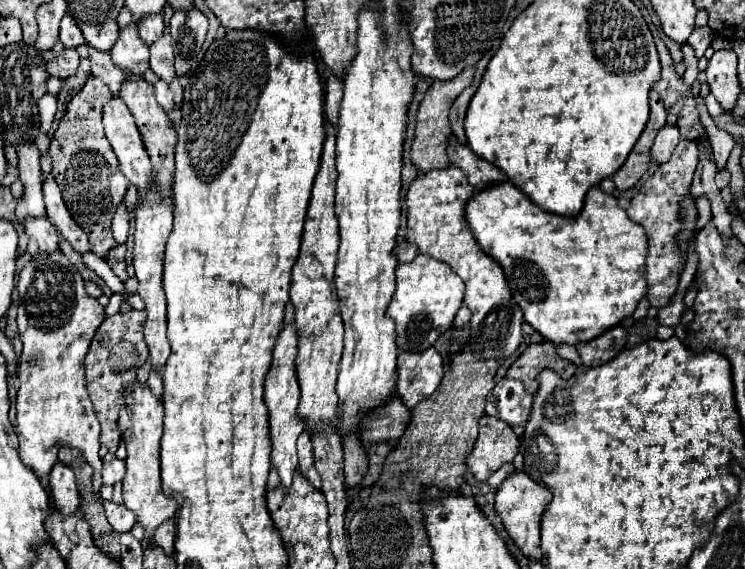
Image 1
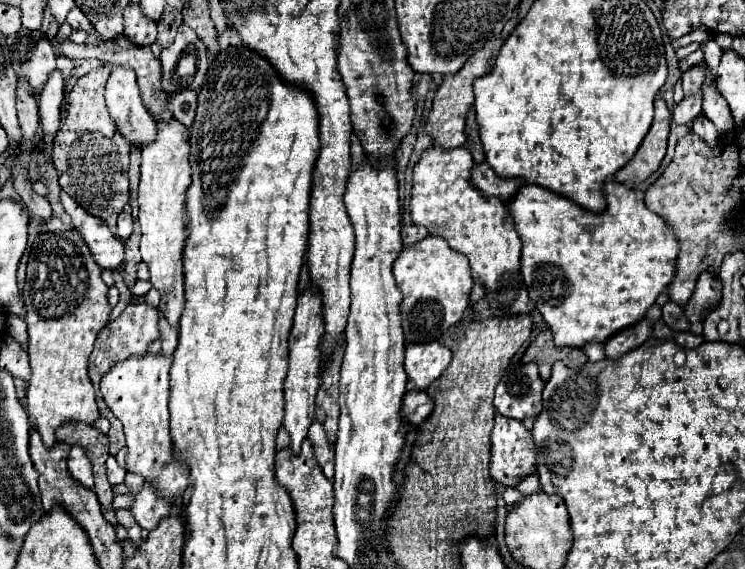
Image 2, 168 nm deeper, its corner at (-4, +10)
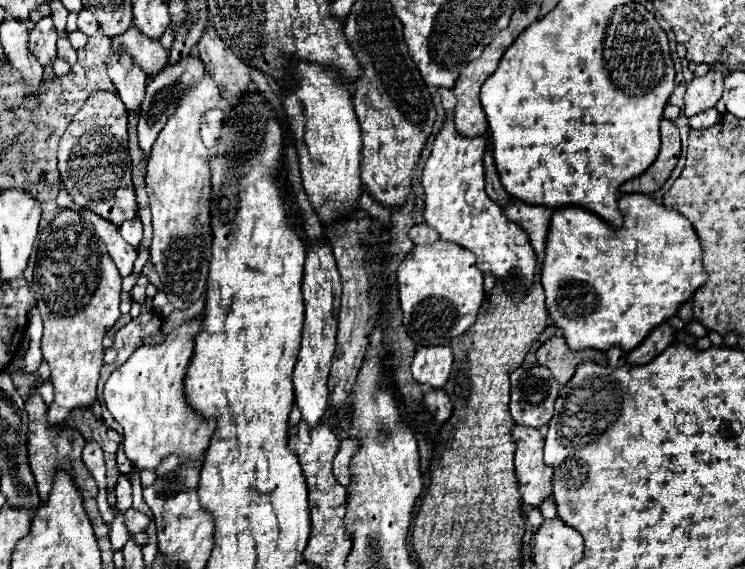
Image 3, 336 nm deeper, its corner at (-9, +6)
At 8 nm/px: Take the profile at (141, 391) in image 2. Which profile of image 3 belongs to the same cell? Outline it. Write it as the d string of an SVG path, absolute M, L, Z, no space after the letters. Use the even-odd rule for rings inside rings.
M200 318L194 322L186 322L184 326L176 328L166 336L166 340L160 346L140 346L120 368L112 372L108 378L108 384L104 386L104 402L114 420L124 428L124 452L132 466L140 470L156 470L156 466L168 458L170 454L176 454L182 462L188 462L200 458L212 436L212 424L208 420L200 420L196 412L184 404L184 368L188 366L188 360L192 358L192 336L196 336L196 328L200 328Z

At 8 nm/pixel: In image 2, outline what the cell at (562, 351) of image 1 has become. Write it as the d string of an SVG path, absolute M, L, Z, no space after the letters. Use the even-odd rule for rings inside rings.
M591 342L591 344L585 344L585 346L583 346L583 352L587 354L589 362L599 362L599 360L603 360L603 358L605 358L603 344L595 344L595 342Z

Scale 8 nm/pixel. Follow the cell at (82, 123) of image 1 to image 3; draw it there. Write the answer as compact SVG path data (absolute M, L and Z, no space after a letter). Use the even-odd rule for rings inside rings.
M92 92L84 100L60 140L58 170L62 184L78 206L92 210L116 226L136 216L138 204L128 154L128 114L114 92Z

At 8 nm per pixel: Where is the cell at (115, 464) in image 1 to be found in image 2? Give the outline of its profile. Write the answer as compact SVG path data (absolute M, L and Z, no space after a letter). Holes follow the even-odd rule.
M109 456L109 458L107 458L107 478L109 478L111 486L123 484L125 474L127 474L127 470L125 470L125 468L121 468L113 456Z

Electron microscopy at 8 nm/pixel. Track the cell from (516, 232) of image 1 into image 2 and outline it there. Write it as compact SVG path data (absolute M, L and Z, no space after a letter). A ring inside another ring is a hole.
M607 182L605 184L605 190L607 190L607 210L605 212L589 212L585 208L581 208L579 204L573 204L571 200L567 200L565 196L559 196L551 190L545 190L545 188L539 188L539 186L523 186L517 196L507 202L507 210L511 214L511 218L515 220L515 228L519 232L519 238L523 240L523 252L521 252L521 272L523 272L523 280L527 284L527 290L529 290L529 298L535 302L537 310L543 314L545 322L549 324L551 332L553 332L553 338L555 338L555 344L559 348L563 346L571 346L571 348L581 348L589 342L607 342L615 332L621 332L623 328L629 328L631 324L637 324L641 318L645 318L647 310L655 304L657 296L671 284L671 280L675 278L675 268L677 268L677 254L679 254L679 242L677 242L677 236L669 230L667 222L651 212L649 208L645 208L645 202L639 200L635 196L635 192L619 182Z

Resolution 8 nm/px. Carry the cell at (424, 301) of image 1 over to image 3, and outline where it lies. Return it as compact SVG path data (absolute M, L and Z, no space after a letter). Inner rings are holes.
M452 242L414 246L398 266L398 298L404 312L404 328L416 346L448 344L476 320L484 300L484 274L476 268L472 252Z

